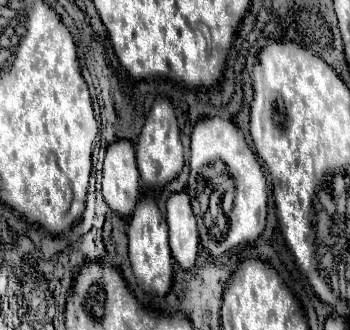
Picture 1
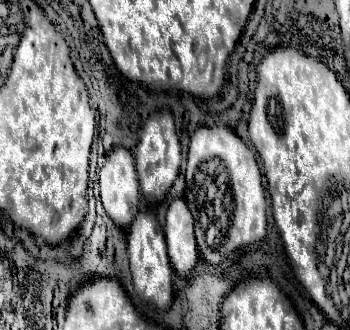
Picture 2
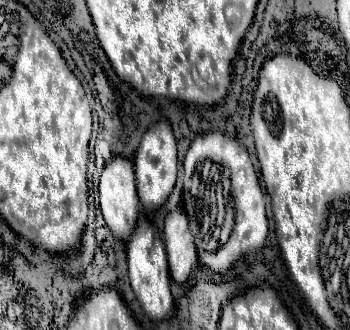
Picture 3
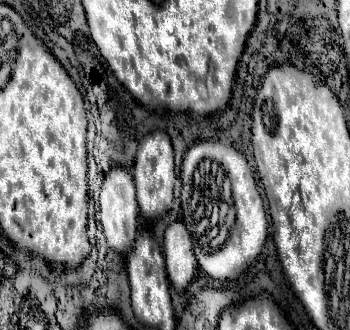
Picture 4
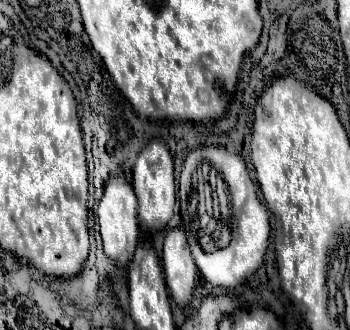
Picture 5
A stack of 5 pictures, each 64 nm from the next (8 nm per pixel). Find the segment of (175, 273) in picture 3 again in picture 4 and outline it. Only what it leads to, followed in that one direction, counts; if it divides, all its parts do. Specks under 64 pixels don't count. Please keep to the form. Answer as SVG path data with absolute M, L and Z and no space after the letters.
M174 220L164 234L164 262L170 284L176 292L184 292L196 276L198 264L192 252L192 242L186 226Z

